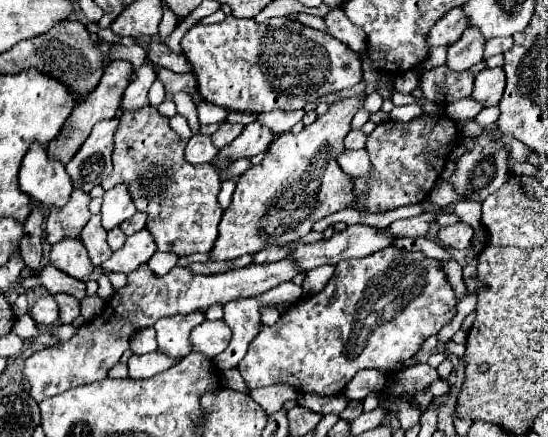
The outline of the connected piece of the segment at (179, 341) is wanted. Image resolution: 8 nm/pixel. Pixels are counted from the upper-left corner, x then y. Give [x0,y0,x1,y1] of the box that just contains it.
[155,313,205,359]

